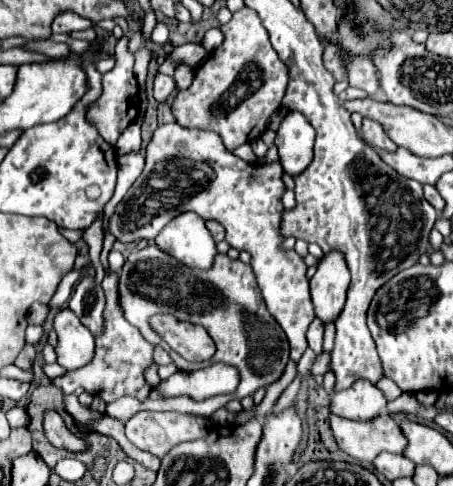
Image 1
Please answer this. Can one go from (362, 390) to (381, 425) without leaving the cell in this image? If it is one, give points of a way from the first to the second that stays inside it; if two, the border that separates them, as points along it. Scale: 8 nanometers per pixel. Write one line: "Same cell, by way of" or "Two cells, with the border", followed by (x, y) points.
Two cells, with the border (331, 413), (341, 416), (342, 418), (366, 421), (371, 420), (372, 418), (379, 416), (381, 413), (386, 412)

